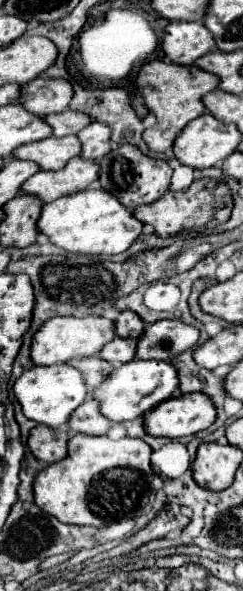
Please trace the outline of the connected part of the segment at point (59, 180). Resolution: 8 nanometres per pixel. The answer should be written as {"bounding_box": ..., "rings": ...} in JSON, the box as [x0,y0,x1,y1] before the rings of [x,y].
{"bounding_box":[22,156,100,204],"rings":[[[76,156],[62,170],[36,172],[24,182],[22,192],[40,198],[42,204],[48,204],[56,198],[62,198],[64,194],[74,194],[90,188],[98,180],[98,170],[100,168],[94,162]]]}

